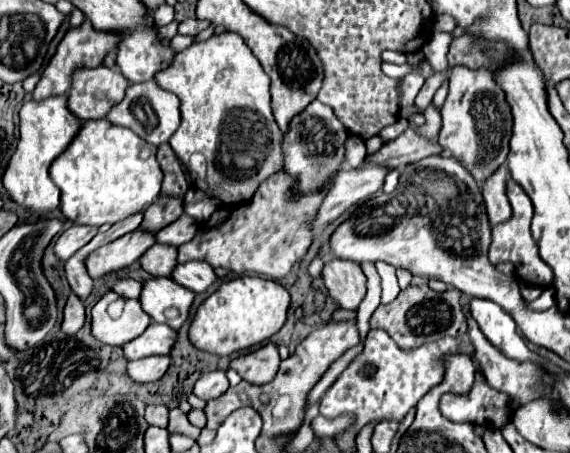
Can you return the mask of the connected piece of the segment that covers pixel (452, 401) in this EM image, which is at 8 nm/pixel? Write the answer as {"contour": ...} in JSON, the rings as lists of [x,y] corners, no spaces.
{"contour":[[[480,371],[474,373],[474,385],[468,393],[464,393],[464,395],[444,393],[442,399],[440,399],[440,413],[446,419],[450,419],[454,423],[474,423],[474,425],[480,425],[484,429],[502,429],[502,427],[506,427],[512,421],[512,415],[514,415],[516,409],[518,409],[518,403],[510,395],[492,389],[488,385],[486,377]]]}

